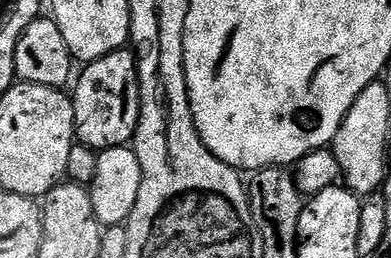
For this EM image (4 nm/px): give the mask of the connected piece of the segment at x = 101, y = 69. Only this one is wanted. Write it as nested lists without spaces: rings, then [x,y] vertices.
[[[129,48],[116,50],[88,63],[82,70],[85,71],[76,75],[71,90],[76,141],[98,152],[116,146],[129,146],[133,141],[133,133],[137,130],[141,111],[136,54]]]

